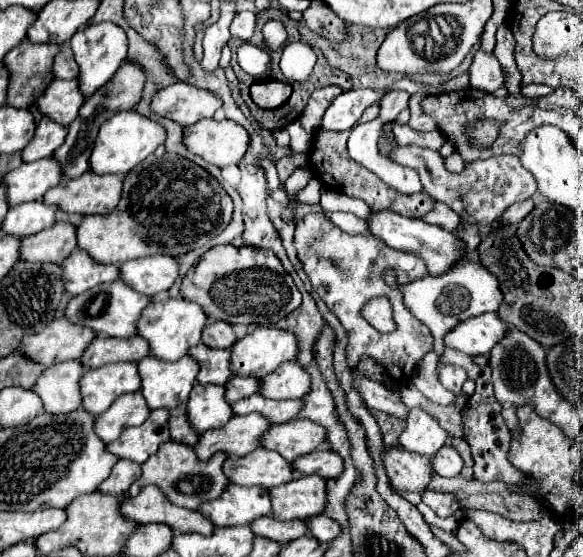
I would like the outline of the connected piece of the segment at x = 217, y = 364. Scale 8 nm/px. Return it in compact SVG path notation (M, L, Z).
M198 343L188 353L200 363L200 373L196 377L198 383L226 385L228 379L232 377L230 349L212 349L212 347L206 347L204 343Z

